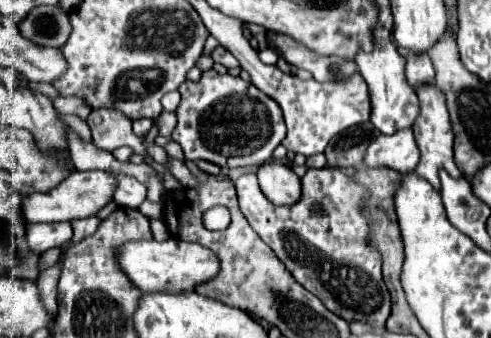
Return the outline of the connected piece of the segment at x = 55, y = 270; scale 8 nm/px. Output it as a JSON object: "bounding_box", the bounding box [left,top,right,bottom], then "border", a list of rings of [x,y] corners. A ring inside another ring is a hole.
{"bounding_box":[37,258,61,322],"border":[[[61,258],[49,266],[37,280],[37,288],[41,288],[41,300],[45,302],[45,310],[53,314],[53,322],[57,318],[57,278],[61,274]]]}

